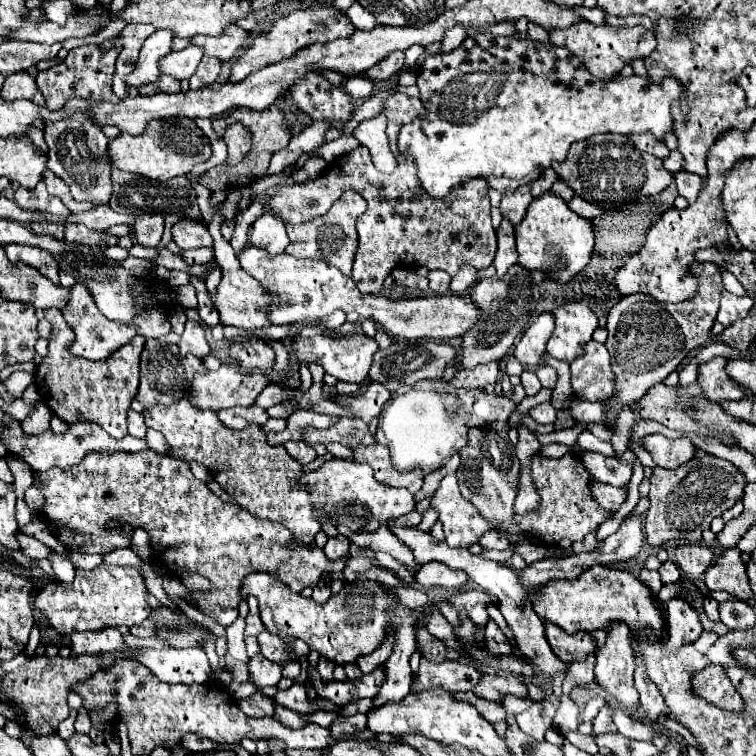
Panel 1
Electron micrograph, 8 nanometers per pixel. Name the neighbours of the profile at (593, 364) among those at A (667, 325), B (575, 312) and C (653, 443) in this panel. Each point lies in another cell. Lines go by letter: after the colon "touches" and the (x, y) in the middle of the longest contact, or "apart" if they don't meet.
A: touches (611, 370)
B: touches (582, 351)
C: apart

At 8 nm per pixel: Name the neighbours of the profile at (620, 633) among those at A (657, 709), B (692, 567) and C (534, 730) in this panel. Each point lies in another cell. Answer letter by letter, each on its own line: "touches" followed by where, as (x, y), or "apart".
A: touches (635, 674)
B: apart
C: apart

